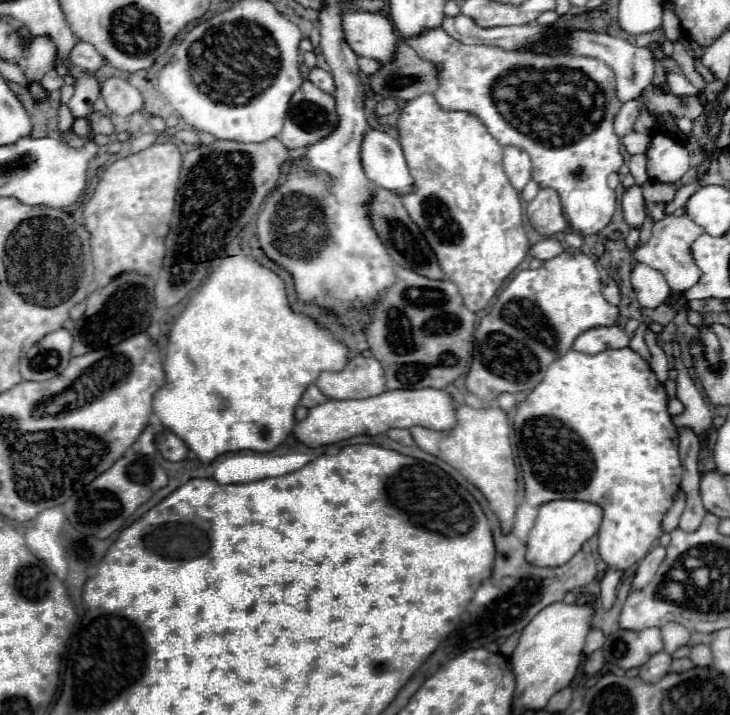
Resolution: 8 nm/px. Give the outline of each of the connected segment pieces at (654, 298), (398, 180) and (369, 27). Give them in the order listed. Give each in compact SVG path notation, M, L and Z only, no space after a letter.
M638 264L632 270L632 288L644 308L658 308L670 296L670 286L666 286L662 274L646 264Z
M370 130L362 142L362 166L374 186L398 196L414 190L414 178L406 166L402 146L386 132Z
M348 12L342 16L342 28L350 48L364 58L374 58L382 64L394 62L396 36L390 20L378 12Z

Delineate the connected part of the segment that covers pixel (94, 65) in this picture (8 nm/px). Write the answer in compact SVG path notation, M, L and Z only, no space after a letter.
M80 40L70 52L70 62L80 70L94 74L104 64L104 58L94 50L94 46Z

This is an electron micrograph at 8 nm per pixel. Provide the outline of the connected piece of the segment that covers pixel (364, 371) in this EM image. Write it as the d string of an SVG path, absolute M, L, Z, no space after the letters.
M354 356L342 372L322 372L316 386L334 400L370 398L386 392L386 378L374 356Z

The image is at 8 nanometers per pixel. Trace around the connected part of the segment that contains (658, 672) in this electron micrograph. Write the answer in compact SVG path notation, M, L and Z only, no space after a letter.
M658 652L644 666L640 666L640 678L644 682L658 682L662 676L670 672L670 664L672 664L672 656L666 652Z

